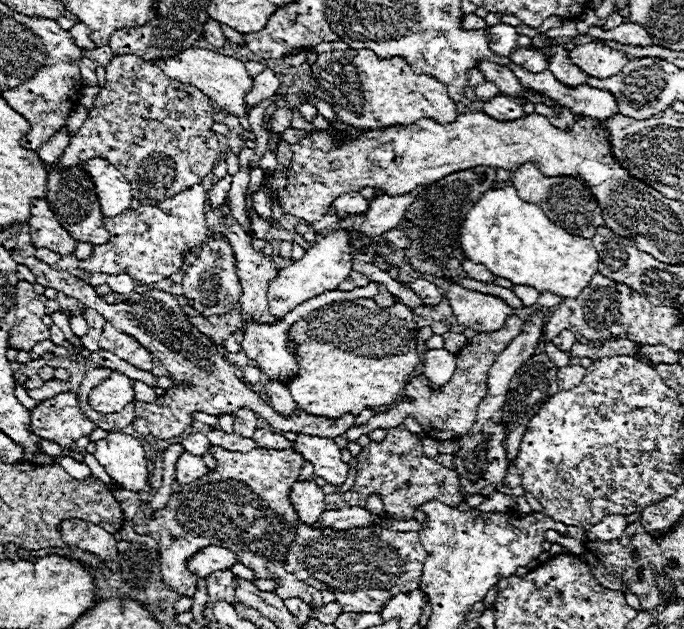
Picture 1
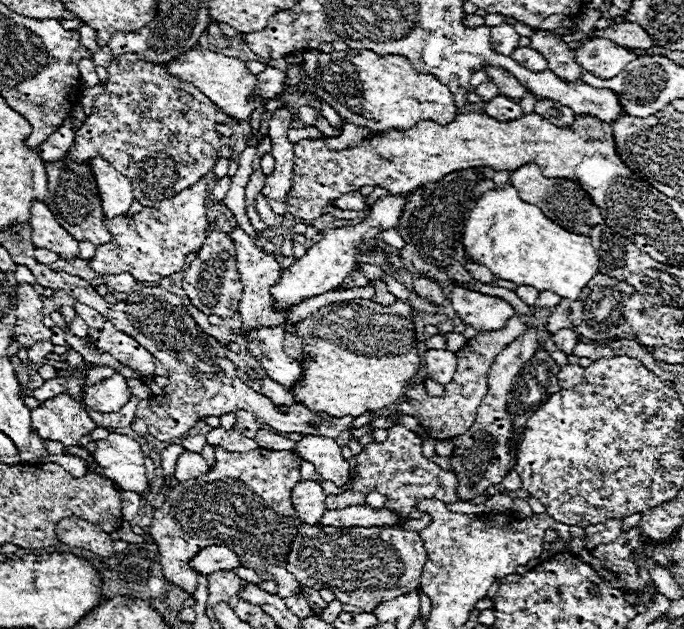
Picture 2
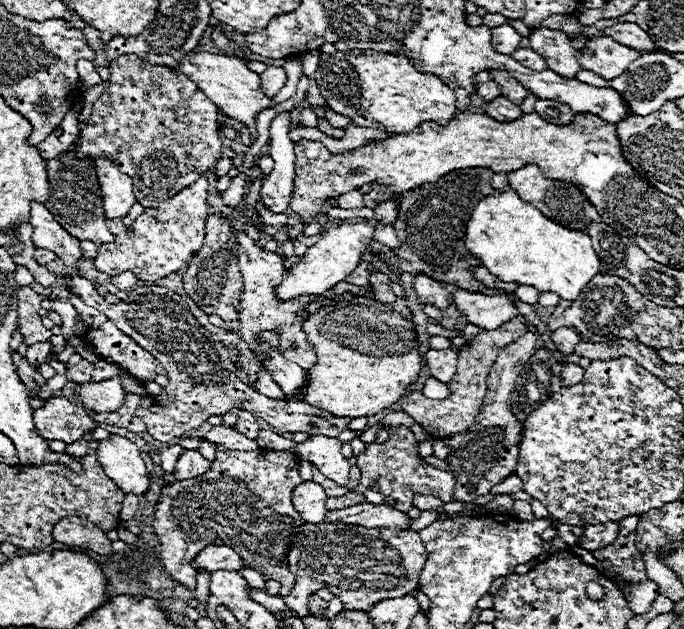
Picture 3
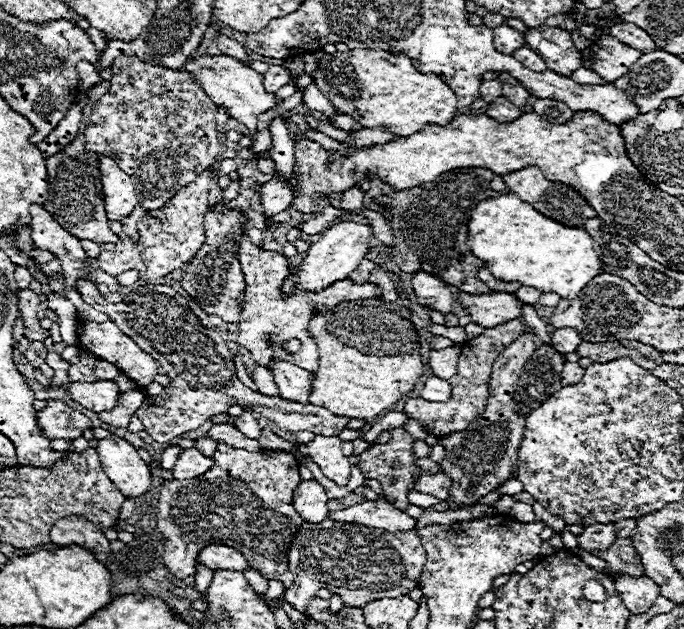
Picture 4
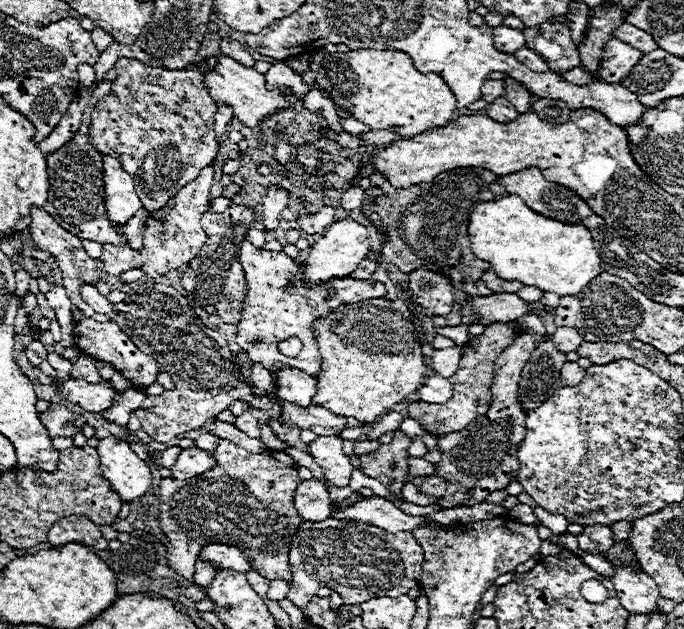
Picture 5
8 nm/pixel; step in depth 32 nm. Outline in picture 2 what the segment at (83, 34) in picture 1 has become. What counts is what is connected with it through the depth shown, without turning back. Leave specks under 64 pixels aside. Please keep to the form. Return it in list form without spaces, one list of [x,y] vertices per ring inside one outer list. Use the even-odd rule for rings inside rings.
[[[82,24],[82,26],[76,28],[76,32],[80,34],[80,44],[82,44],[82,46],[86,46],[88,50],[98,50],[98,46],[96,46],[96,42],[94,42],[94,30],[92,30],[90,26]]]

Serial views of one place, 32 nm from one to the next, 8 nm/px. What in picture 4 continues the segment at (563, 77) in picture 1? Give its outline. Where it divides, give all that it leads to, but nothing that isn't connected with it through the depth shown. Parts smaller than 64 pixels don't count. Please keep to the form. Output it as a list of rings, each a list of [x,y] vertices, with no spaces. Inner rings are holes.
[[[544,26],[544,30],[528,30],[526,42],[532,50],[538,50],[542,58],[546,58],[548,68],[556,74],[570,76],[582,66],[580,52],[574,48],[570,34],[560,28]]]

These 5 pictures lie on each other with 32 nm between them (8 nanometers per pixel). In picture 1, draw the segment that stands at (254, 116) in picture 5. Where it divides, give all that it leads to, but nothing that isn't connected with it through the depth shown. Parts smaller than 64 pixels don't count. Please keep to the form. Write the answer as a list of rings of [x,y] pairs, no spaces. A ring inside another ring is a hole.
[[[190,48],[184,52],[178,52],[172,58],[162,58],[162,60],[152,60],[154,66],[158,66],[166,76],[184,82],[184,84],[192,84],[198,90],[202,90],[208,98],[216,100],[222,108],[228,108],[232,114],[236,114],[238,118],[246,116],[246,108],[244,108],[244,94],[246,90],[250,90],[252,78],[248,76],[244,62],[230,58],[230,56],[222,56],[216,54],[212,50],[206,48]]]

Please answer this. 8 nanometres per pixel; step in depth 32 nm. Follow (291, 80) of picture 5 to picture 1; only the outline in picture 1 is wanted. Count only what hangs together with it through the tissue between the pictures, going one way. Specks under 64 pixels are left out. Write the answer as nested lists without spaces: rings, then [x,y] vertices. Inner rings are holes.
[[[266,68],[262,74],[258,74],[258,76],[254,78],[250,92],[244,96],[246,106],[256,108],[260,102],[264,102],[266,98],[274,96],[274,94],[280,90],[280,86],[282,86],[280,76],[278,76],[276,72],[272,72],[270,68]]]

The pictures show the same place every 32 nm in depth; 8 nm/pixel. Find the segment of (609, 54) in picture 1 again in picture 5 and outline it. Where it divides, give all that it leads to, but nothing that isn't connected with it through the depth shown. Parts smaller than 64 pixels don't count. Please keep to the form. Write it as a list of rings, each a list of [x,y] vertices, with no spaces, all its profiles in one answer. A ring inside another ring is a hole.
[[[610,38],[610,40],[606,40],[604,50],[602,50],[598,76],[610,84],[620,82],[622,78],[626,78],[626,74],[630,74],[634,62],[638,62],[638,58],[642,58],[640,50],[624,44],[616,38]]]

